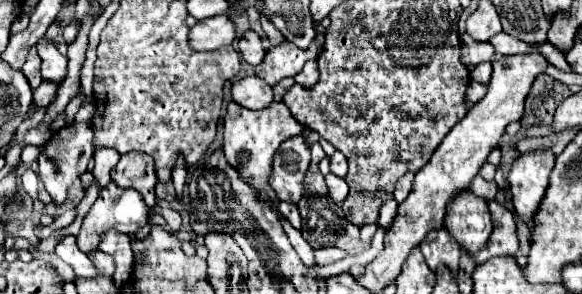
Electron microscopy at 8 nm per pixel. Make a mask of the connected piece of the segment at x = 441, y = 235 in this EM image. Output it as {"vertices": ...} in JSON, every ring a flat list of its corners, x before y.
{"vertices":[[441,227,441,229,427,233,427,237,421,241,421,253,433,271,437,269,439,263,445,263,455,273,457,263,459,263,459,255,461,255,461,247,447,233,447,229]]}

